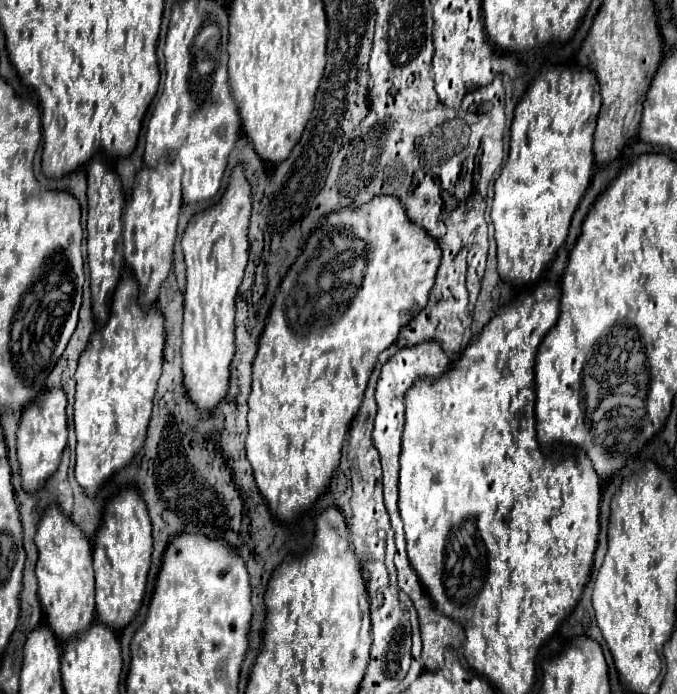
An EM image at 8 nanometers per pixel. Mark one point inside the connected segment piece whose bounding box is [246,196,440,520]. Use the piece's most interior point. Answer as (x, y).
(365, 272)

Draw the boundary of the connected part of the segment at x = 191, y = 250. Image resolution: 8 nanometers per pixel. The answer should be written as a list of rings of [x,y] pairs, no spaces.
[[[234,168],[230,186],[220,204],[196,214],[182,238],[186,260],[186,302],[184,302],[184,342],[182,372],[184,386],[200,412],[212,412],[228,392],[230,362],[236,352],[234,316],[236,296],[248,262],[250,224],[250,184],[242,168]]]

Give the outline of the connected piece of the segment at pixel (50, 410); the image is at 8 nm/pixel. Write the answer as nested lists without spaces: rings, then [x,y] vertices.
[[[46,390],[30,404],[20,418],[18,426],[18,462],[20,480],[26,492],[38,492],[46,486],[48,478],[58,470],[62,452],[68,444],[68,418],[66,418],[66,394],[60,390]]]

